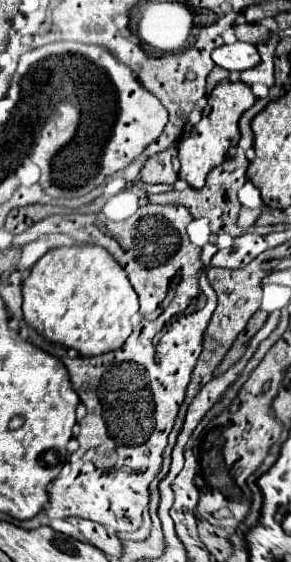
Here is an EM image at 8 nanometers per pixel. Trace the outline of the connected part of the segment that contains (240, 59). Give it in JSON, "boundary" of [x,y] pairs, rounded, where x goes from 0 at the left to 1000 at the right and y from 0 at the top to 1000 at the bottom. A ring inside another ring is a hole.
{"boundary":[[[804,77],[804,80],[763,80],[729,91],[729,105],[763,123],[811,123],[845,126],[893,112],[893,98],[880,80],[859,77]]]}

